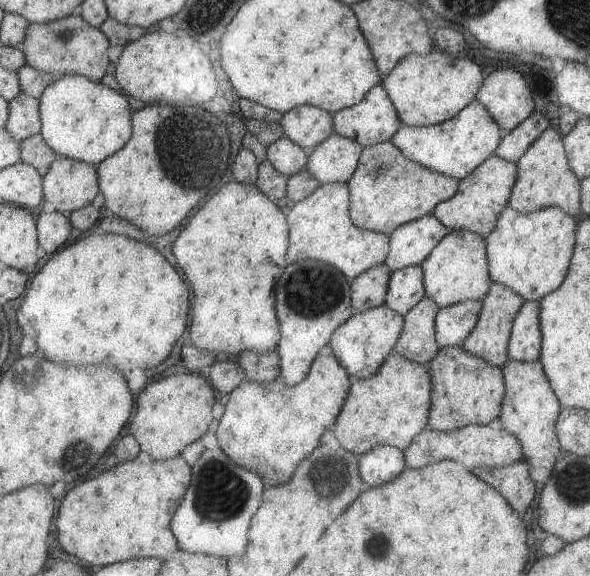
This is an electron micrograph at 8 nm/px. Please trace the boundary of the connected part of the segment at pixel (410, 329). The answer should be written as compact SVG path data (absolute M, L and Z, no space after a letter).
M424 297L404 315L404 329L393 347L393 353L409 360L428 364L440 349L436 340L436 315L440 308Z

